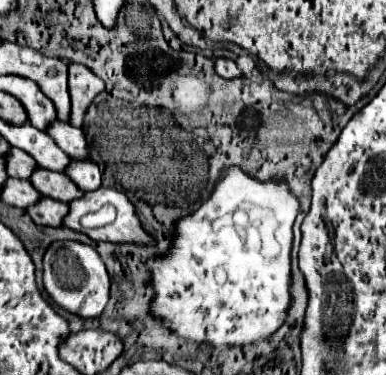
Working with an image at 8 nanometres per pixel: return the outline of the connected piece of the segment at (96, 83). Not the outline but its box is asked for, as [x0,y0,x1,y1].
[69,65,105,127]

